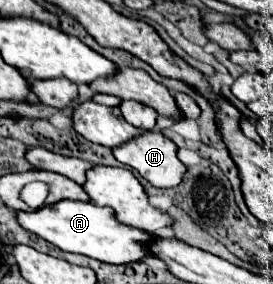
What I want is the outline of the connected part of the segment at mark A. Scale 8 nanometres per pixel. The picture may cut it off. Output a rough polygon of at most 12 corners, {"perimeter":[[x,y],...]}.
{"perimeter":[[60,200],[16,212],[50,244],[110,264],[148,250],[148,234],[110,208]]}

